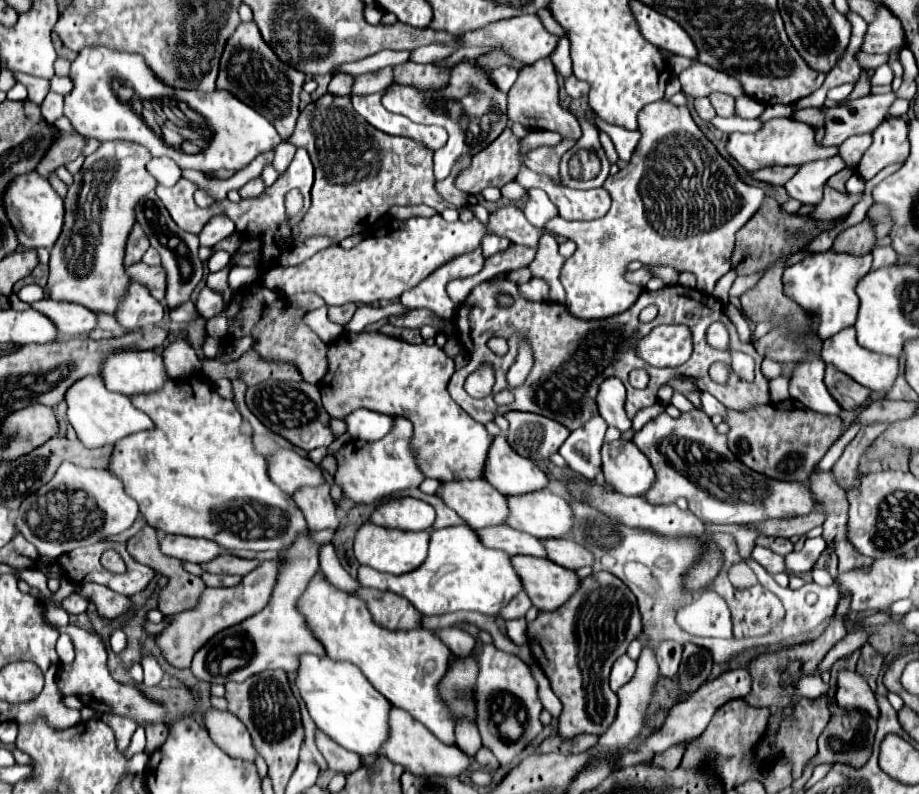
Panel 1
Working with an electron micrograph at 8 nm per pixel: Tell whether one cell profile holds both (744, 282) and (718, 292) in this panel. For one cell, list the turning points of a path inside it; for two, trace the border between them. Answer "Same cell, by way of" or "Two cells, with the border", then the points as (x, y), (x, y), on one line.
Two cells, with the border (728, 296), (728, 293), (738, 275)

